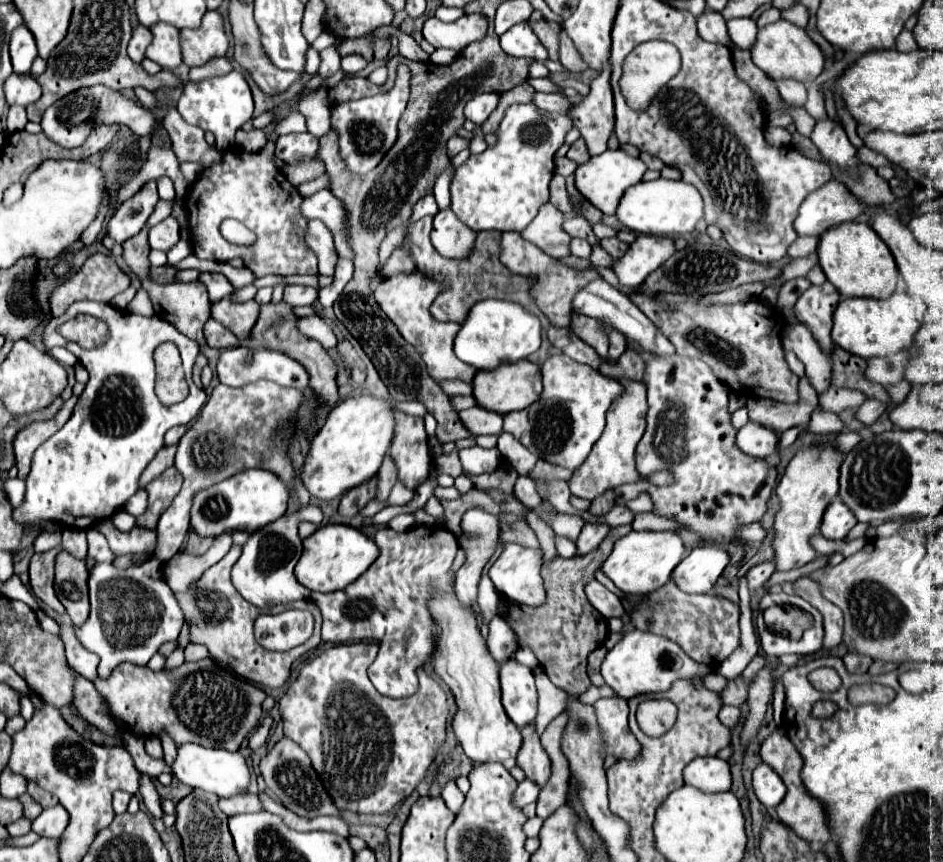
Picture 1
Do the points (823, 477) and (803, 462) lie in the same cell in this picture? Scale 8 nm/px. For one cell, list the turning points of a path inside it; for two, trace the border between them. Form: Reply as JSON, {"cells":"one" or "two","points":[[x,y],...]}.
{"cells":"one","points":[[813,469]]}

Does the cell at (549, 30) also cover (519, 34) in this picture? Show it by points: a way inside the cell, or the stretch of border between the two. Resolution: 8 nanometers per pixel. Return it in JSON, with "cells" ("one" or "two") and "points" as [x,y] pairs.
{"cells":"two","points":[[528,22],[529,26],[532,28],[532,31],[536,34],[536,37],[540,39],[540,41],[548,50],[551,59]]}

